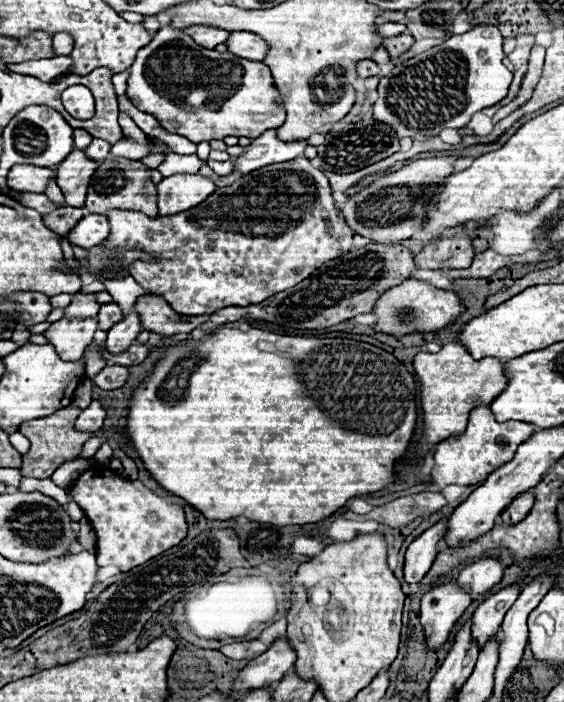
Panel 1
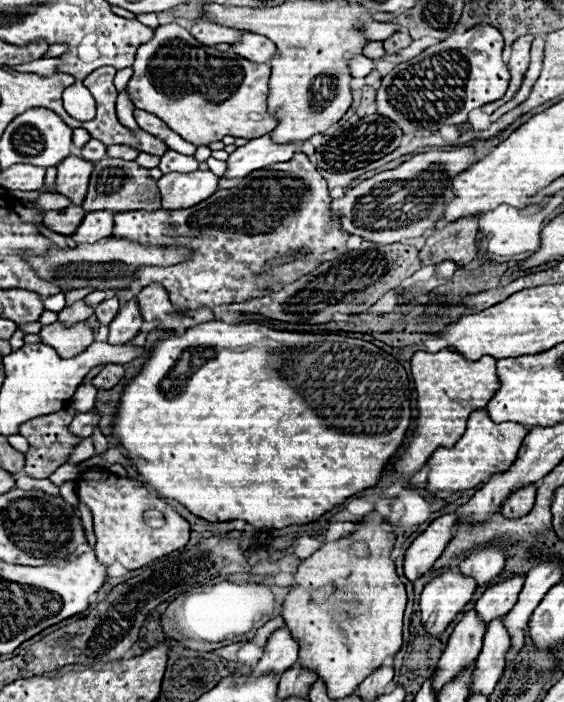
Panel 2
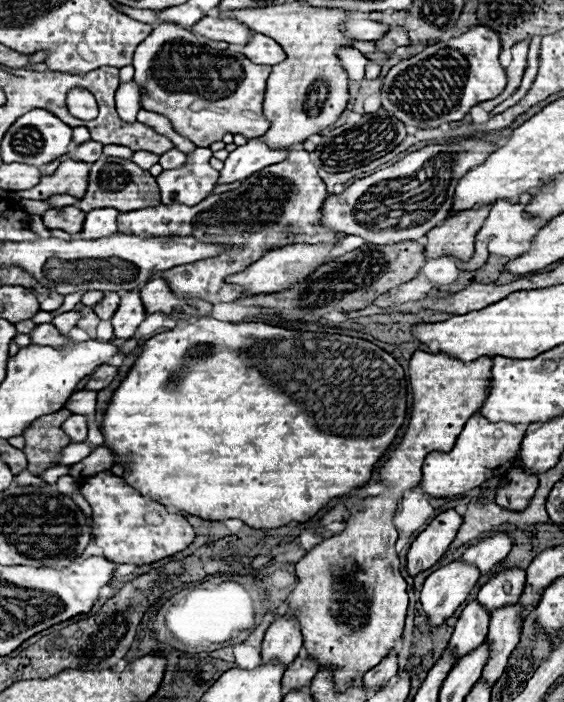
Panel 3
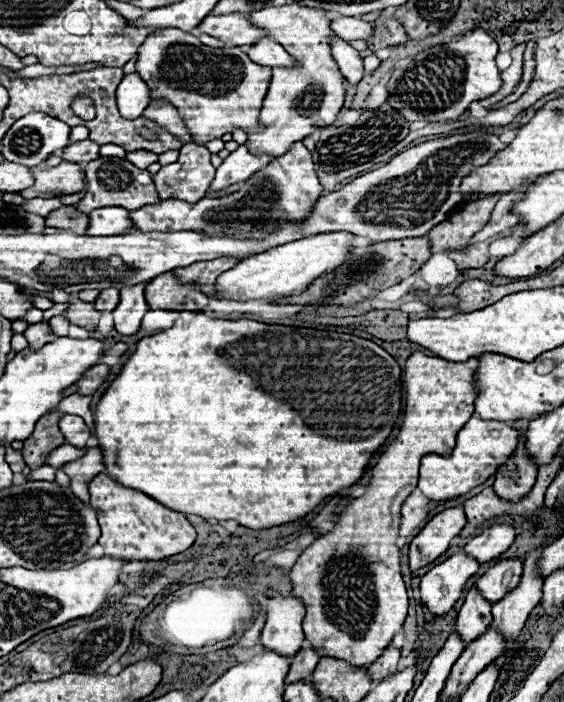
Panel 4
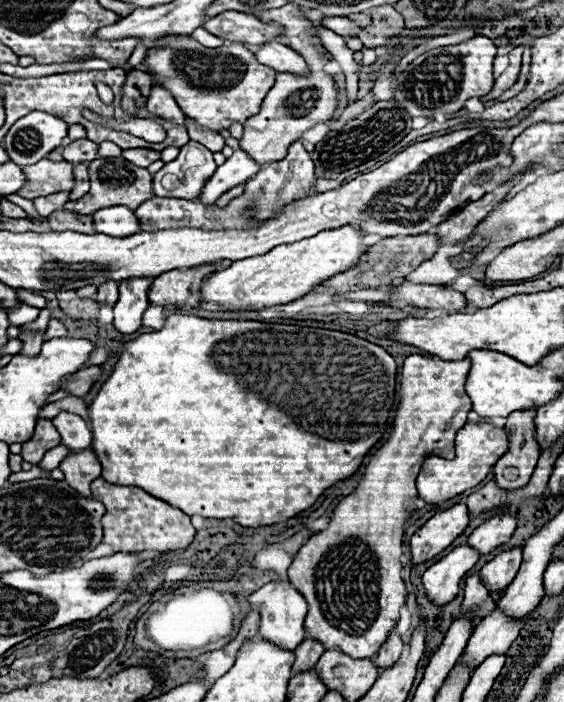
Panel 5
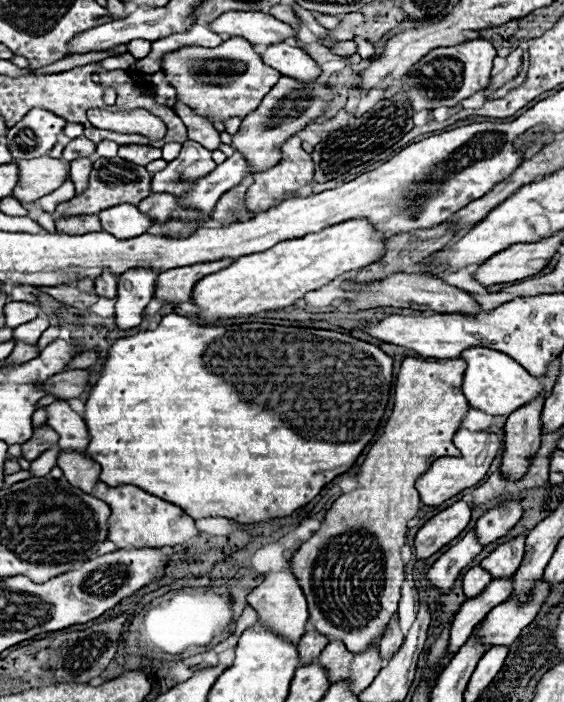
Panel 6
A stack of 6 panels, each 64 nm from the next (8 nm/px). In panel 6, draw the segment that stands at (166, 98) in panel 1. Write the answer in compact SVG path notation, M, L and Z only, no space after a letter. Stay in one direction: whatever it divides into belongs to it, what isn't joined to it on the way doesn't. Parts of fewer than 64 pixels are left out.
M240 36L224 40L216 48L184 46L162 58L162 70L166 80L176 88L178 100L188 104L196 114L208 120L228 120L232 116L244 118L256 110L262 96L280 80L280 72L262 62L262 56L254 52L252 44Z

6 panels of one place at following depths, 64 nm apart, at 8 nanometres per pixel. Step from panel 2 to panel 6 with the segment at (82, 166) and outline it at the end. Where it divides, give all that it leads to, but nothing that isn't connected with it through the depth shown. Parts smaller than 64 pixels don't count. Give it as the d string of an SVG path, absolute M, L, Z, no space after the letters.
M50 156L32 160L14 160L18 166L18 184L12 196L20 202L34 202L56 190L68 176L68 164Z

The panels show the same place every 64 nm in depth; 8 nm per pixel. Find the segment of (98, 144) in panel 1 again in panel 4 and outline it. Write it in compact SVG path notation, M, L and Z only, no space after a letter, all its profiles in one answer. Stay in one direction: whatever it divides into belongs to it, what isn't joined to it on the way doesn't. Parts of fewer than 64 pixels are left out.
M80 140L80 142L74 142L74 144L68 144L64 148L64 160L68 162L78 162L78 164L86 164L88 160L96 160L98 156L98 144L92 142L92 140Z

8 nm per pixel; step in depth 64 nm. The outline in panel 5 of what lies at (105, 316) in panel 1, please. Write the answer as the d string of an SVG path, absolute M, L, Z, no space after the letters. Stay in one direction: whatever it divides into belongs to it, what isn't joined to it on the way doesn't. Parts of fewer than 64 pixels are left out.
M108 280L106 284L100 284L98 286L98 296L96 296L98 302L104 302L104 304L114 304L118 300L118 284L114 280Z

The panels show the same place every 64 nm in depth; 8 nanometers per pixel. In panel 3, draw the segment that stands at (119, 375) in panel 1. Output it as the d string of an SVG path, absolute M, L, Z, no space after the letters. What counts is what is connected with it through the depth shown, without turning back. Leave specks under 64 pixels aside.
M102 364L102 366L98 366L98 368L90 374L90 380L86 382L84 390L94 390L94 392L98 392L98 390L106 388L114 378L116 378L116 368L114 368L114 366L108 366L108 364Z

